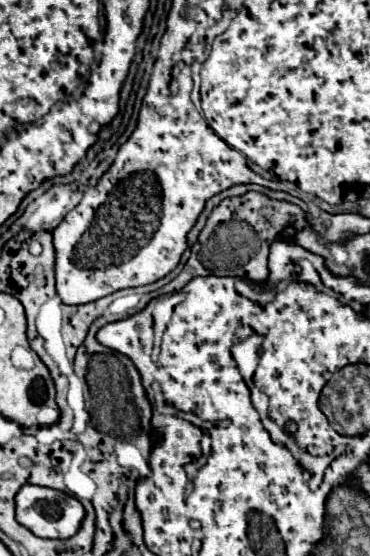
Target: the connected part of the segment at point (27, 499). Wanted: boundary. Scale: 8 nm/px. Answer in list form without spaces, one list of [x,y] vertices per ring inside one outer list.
[[[26,484],[16,494],[16,520],[24,524],[38,538],[60,538],[60,540],[72,538],[80,530],[84,516],[86,516],[86,510],[82,502],[60,490]]]

